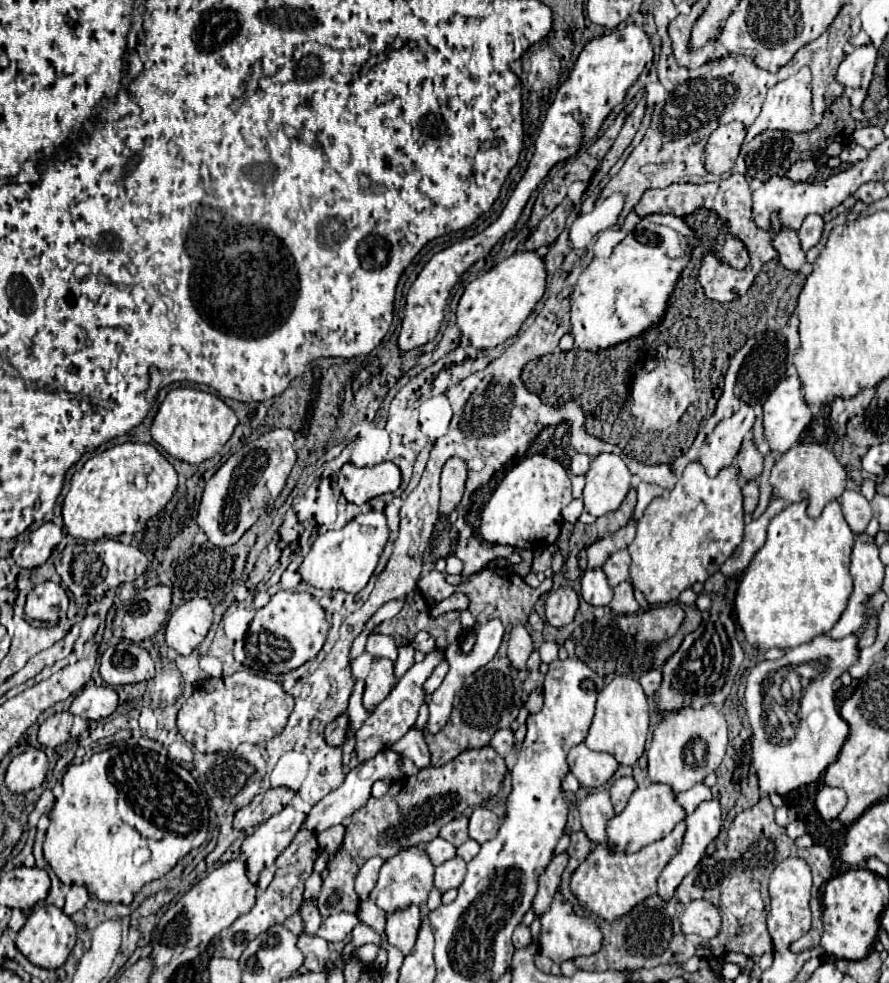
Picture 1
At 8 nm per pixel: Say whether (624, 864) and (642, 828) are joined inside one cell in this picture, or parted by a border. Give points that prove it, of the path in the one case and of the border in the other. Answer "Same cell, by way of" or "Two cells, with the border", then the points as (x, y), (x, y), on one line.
Two cells, with the border (605, 844), (613, 853), (633, 854), (641, 851), (643, 847), (663, 839), (665, 835), (668, 835), (675, 828), (679, 821), (685, 820)

